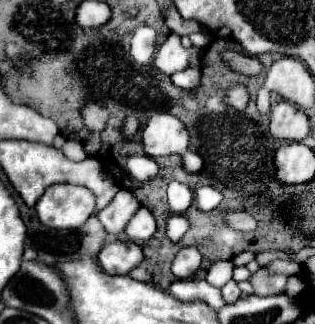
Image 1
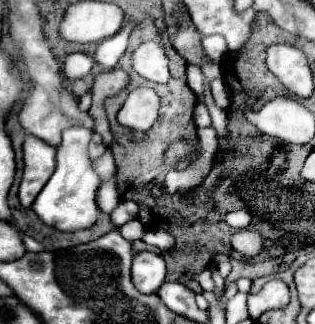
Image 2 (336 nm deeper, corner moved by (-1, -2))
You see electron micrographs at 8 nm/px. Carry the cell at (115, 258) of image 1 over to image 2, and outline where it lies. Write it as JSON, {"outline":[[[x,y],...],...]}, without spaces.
{"outline":[[[136,252],[132,260],[132,284],[142,294],[154,294],[166,276],[166,262],[158,252]]]}

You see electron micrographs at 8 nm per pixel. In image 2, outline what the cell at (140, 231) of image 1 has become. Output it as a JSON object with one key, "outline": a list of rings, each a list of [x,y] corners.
{"outline":[[[148,230],[142,240],[144,240],[146,244],[150,244],[150,246],[160,248],[160,250],[166,250],[166,248],[168,248],[168,242],[170,242],[170,248],[174,246],[174,238],[170,236],[170,240],[168,240],[168,234],[166,234],[166,232],[152,232],[152,230]]]}

